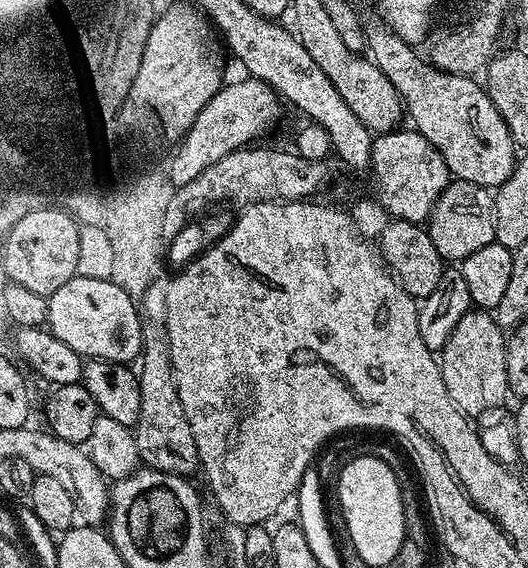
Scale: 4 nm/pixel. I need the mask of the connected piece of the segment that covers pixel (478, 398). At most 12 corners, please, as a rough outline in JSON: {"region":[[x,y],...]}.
{"region":[[486,309],[460,317],[440,352],[467,417],[511,394],[507,336]]}

